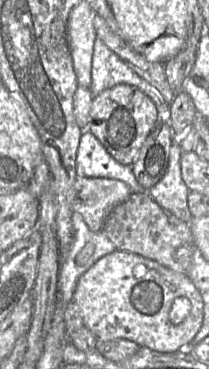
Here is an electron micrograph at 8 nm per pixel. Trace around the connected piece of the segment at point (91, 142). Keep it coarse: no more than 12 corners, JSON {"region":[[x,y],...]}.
{"region":[[89,129],[77,151],[79,178],[119,180],[148,193],[132,166],[118,163]]}

